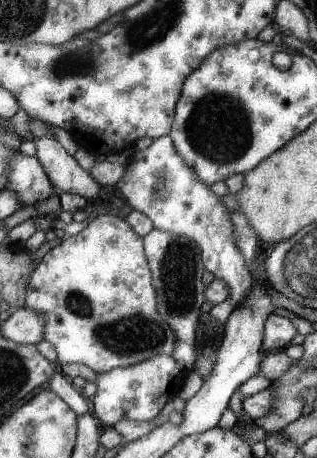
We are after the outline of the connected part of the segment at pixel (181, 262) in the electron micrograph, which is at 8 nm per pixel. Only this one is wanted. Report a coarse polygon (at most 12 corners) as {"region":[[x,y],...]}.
{"region":[[154,228],[144,236],[157,308],[190,372],[207,302],[202,248]]}

